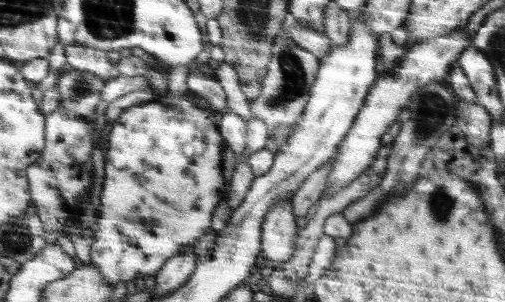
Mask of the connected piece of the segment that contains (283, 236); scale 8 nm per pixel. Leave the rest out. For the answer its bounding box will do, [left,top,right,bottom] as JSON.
[262,198,298,268]

